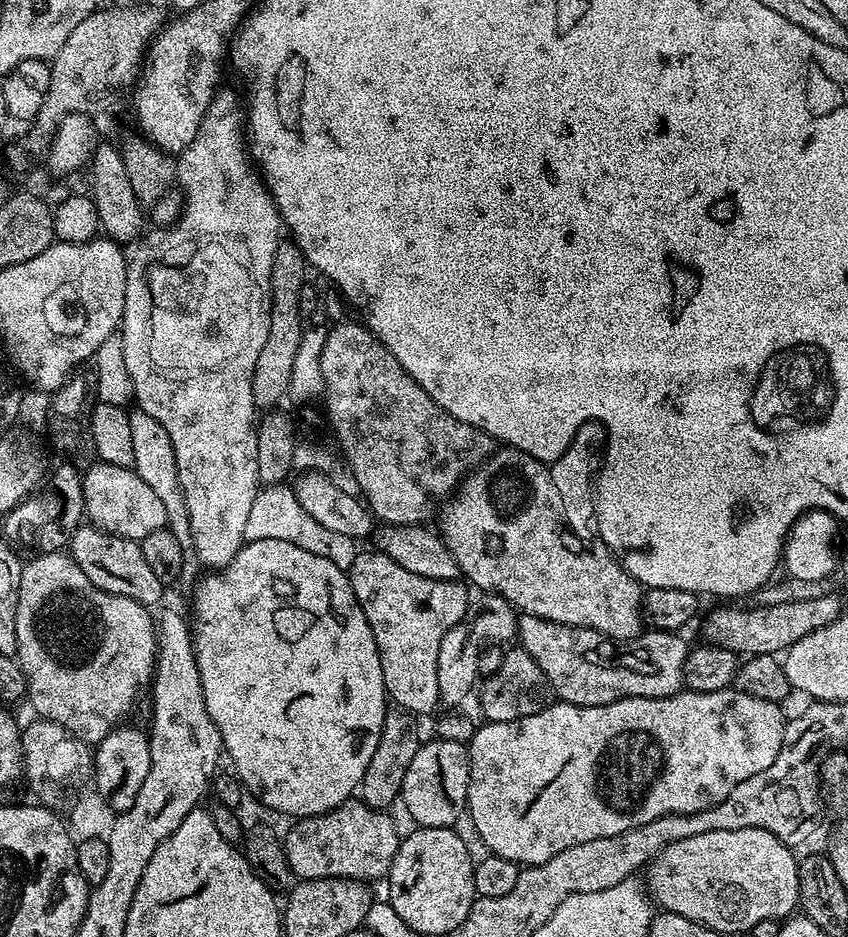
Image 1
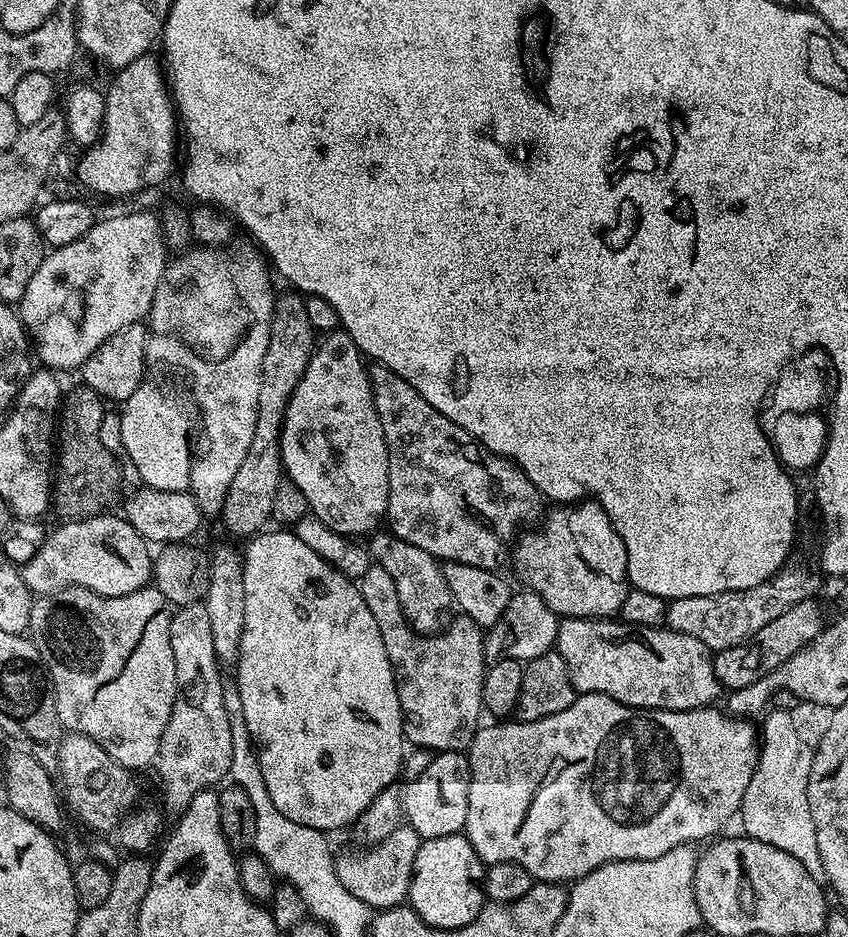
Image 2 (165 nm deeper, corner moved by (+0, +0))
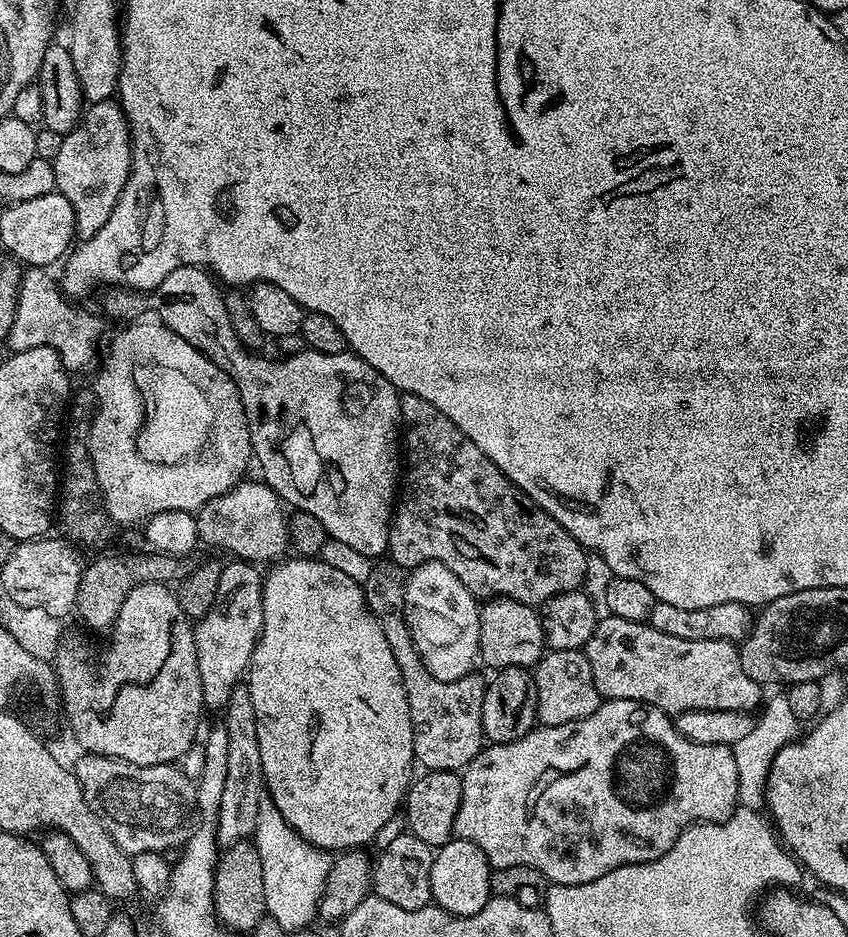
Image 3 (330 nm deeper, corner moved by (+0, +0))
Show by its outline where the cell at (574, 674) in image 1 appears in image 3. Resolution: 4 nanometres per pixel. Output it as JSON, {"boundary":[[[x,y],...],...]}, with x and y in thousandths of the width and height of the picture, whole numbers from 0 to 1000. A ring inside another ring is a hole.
{"boundary":[[[713,656],[704,665],[696,685],[686,693],[696,707],[700,719],[700,732],[712,747],[752,747],[779,756],[789,762],[801,762],[814,758],[866,758],[886,761],[899,751],[899,731],[889,728],[880,715],[875,715],[873,693],[867,686],[856,683],[815,684],[795,681],[769,669],[768,665],[738,664],[738,660]]]}

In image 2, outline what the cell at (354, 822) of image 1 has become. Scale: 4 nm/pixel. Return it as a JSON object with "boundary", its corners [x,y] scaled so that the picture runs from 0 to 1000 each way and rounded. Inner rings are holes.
{"boundary":[[[474,882],[469,886],[465,886],[465,890],[460,890],[458,894],[450,894],[450,899],[438,902],[433,907],[410,909],[407,914],[397,912],[394,921],[399,941],[403,941],[403,946],[408,946],[408,950],[413,954],[417,954],[417,958],[432,963],[435,970],[452,971],[473,968],[481,959],[481,947],[488,928],[488,916],[493,914],[496,895],[498,893],[487,884]]]}

